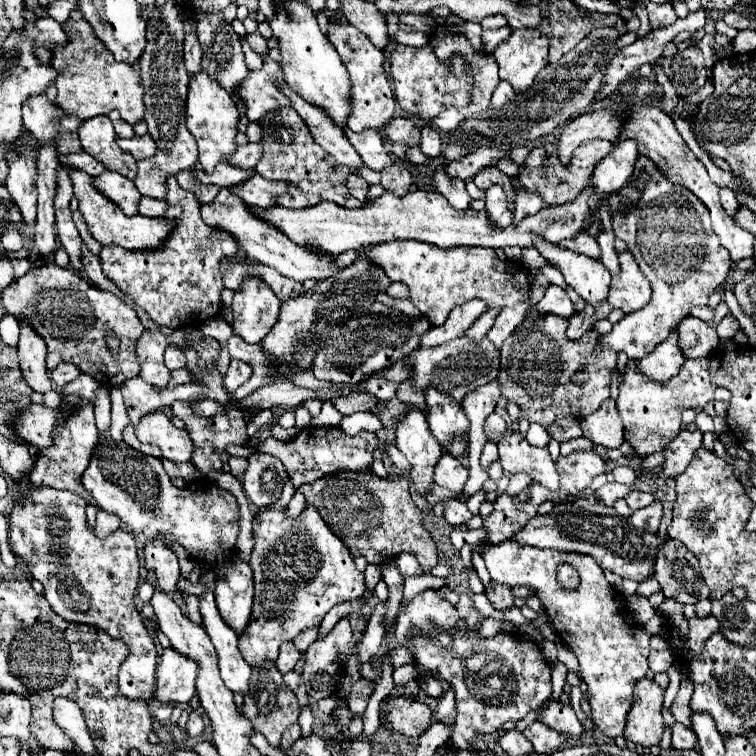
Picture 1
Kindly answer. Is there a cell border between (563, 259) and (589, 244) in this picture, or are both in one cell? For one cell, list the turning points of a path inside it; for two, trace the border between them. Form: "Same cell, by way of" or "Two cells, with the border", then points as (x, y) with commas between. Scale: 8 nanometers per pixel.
Two cells, with the border (558, 244), (561, 248), (577, 252), (577, 254), (589, 256), (589, 258), (600, 259)

